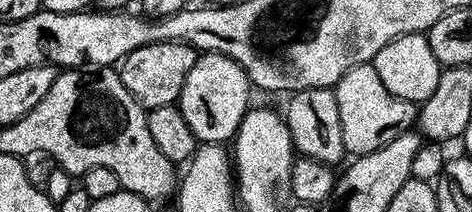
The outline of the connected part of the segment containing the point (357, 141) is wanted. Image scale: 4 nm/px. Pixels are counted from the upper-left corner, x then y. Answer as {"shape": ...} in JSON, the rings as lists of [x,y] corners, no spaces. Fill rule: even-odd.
{"shape":[[[370,64],[350,68],[334,87],[338,100],[338,120],[342,120],[342,140],[349,155],[369,154],[413,129],[418,122],[417,103],[394,96],[378,80],[378,72]]]}

